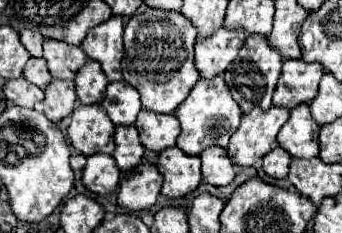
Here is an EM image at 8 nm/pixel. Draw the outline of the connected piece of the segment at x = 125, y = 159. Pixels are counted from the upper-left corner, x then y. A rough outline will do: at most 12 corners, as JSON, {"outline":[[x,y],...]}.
{"outline":[[116,127],[112,157],[124,173],[144,155],[136,127]]}

